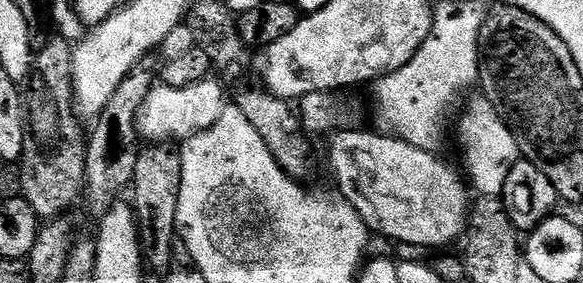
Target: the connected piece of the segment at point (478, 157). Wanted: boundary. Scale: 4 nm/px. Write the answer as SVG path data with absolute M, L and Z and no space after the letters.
M476 96L471 107L463 114L459 122L459 146L463 149L463 162L467 165L466 177L471 177L470 185L480 191L485 198L499 198L503 185L509 176L513 163L520 157L519 145L513 132L501 120L501 116L489 104L489 100Z

